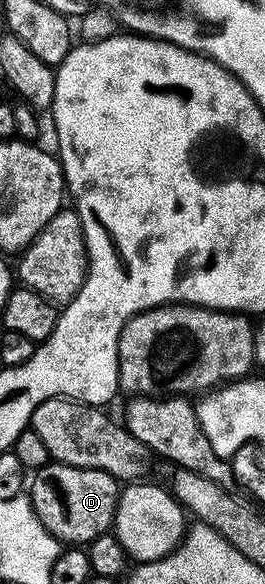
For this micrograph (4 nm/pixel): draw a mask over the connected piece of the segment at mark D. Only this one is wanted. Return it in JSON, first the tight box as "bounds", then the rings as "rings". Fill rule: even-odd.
{"bounds":[27,462,122,545],"rings":[[[48,462],[32,476],[27,494],[39,521],[65,545],[87,545],[114,526],[118,499],[122,493],[119,481],[99,469],[72,467],[66,463]]]}

